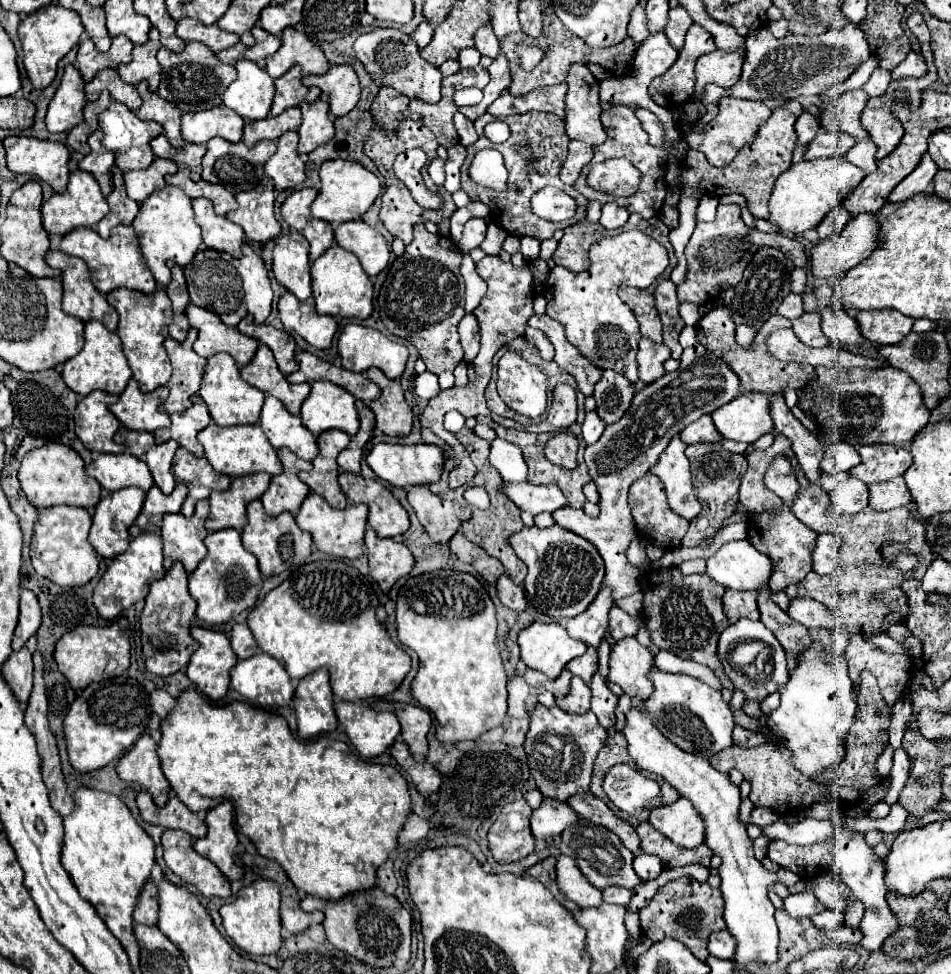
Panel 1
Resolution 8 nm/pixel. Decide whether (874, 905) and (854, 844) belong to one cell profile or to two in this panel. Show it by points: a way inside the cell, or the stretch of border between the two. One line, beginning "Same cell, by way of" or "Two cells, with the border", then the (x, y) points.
Same cell, by way of (858, 887), (858, 877)

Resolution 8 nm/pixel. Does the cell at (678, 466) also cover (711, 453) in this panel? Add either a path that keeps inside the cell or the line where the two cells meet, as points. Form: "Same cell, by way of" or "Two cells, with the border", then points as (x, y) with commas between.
Two cells, with the border (687, 445), (686, 455), (690, 460), (691, 472), (693, 473), (694, 491), (703, 505), (701, 513), (689, 521)

